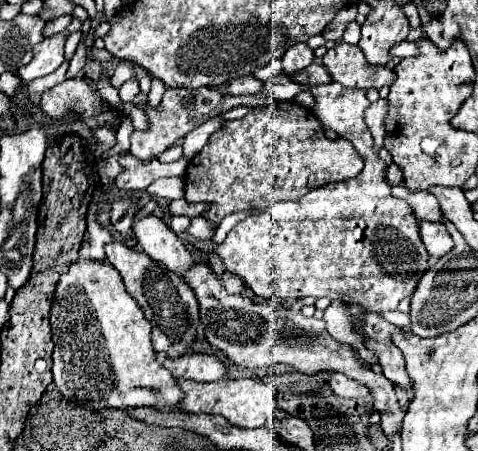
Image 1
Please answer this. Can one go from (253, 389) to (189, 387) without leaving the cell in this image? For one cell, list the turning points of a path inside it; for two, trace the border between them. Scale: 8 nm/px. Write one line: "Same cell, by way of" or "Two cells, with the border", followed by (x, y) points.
Same cell, by way of (222, 390)

